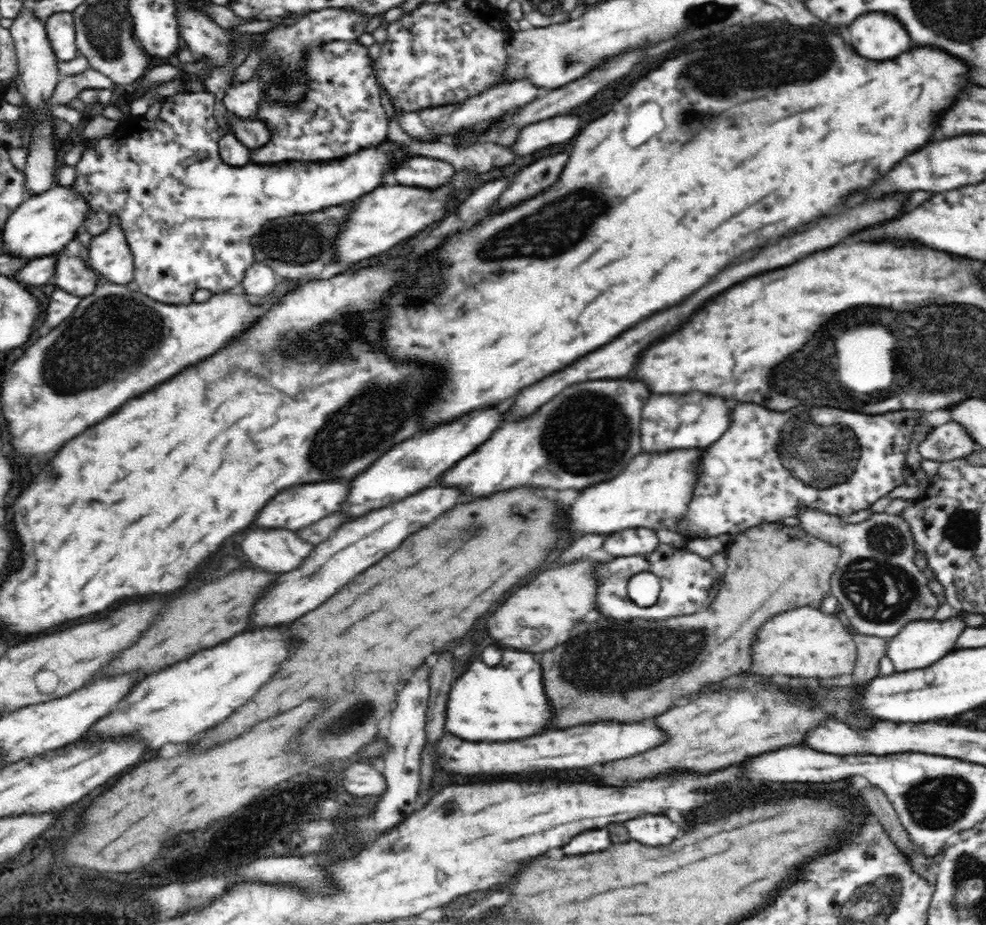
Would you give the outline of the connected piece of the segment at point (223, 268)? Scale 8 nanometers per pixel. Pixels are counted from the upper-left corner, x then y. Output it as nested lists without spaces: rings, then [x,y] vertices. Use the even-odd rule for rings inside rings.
[[[207,90],[174,94],[174,96],[170,96],[161,103],[161,111],[154,122],[145,119],[143,115],[131,115],[130,118],[119,121],[117,127],[108,136],[96,137],[96,140],[92,140],[94,146],[86,148],[80,162],[76,163],[76,180],[74,180],[72,188],[76,190],[75,194],[78,194],[80,199],[87,202],[87,206],[92,212],[83,221],[83,230],[92,235],[97,235],[106,232],[109,226],[112,226],[114,222],[118,222],[123,234],[126,235],[131,255],[134,258],[134,282],[138,284],[139,291],[142,294],[162,304],[188,304],[192,302],[191,293],[197,289],[222,292],[223,289],[237,287],[245,279],[246,270],[255,262],[254,252],[250,252],[250,238],[254,234],[258,234],[260,228],[269,220],[274,220],[278,216],[304,214],[304,212],[314,212],[314,210],[326,208],[326,206],[352,202],[352,200],[360,198],[362,194],[368,194],[376,186],[380,186],[382,184],[380,180],[384,178],[384,174],[394,170],[394,164],[396,164],[396,160],[394,160],[396,158],[394,156],[396,146],[394,144],[382,144],[378,148],[365,148],[366,152],[359,151],[356,156],[349,156],[350,160],[344,160],[342,164],[302,164],[294,160],[293,162],[274,163],[272,165],[258,165],[250,162],[248,165],[241,165],[236,168],[237,165],[226,164],[219,155],[218,141],[225,131],[214,118],[214,99],[214,95]]]

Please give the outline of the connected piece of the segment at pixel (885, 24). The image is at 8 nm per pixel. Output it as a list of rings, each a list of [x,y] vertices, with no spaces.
[[[862,15],[849,26],[850,44],[862,58],[892,60],[911,50],[910,35],[892,15]]]

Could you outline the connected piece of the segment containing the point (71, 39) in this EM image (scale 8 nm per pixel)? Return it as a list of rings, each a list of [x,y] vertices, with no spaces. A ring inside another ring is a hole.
[[[57,12],[51,14],[46,20],[46,32],[57,60],[67,62],[79,56],[79,50],[75,43],[75,24],[73,13]]]

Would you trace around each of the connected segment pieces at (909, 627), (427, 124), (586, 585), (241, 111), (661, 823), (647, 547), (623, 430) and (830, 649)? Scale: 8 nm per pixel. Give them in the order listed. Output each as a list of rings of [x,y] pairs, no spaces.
[[[962,611],[957,612],[956,616],[942,621],[936,619],[910,621],[898,631],[896,636],[890,637],[885,655],[892,660],[895,670],[904,672],[914,668],[926,668],[955,650],[956,639],[967,627],[961,613]]]
[[[520,79],[511,83],[500,82],[499,85],[485,90],[478,96],[474,95],[460,102],[460,104],[450,104],[434,108],[424,108],[412,112],[399,112],[397,114],[398,123],[402,130],[418,140],[432,142],[440,140],[444,136],[452,136],[460,132],[462,128],[471,128],[474,126],[490,123],[492,120],[504,116],[506,113],[519,109],[525,104],[541,97],[542,88],[534,85],[530,79]]]
[[[580,560],[554,570],[538,572],[522,588],[514,590],[506,602],[486,620],[488,634],[502,644],[522,652],[546,652],[568,640],[574,624],[595,609],[595,584],[586,576],[594,560]]]
[[[254,76],[252,80],[230,86],[223,98],[226,110],[242,119],[256,120],[262,84],[260,77]]]
[[[644,814],[640,818],[626,820],[624,824],[626,824],[632,840],[638,840],[638,842],[650,844],[650,846],[670,844],[670,840],[674,840],[674,836],[678,836],[678,832],[680,832],[680,826],[664,814],[650,814],[650,816]]]
[[[642,527],[628,528],[607,536],[601,553],[612,556],[634,556],[638,553],[651,553],[660,544],[653,530]]]
[[[598,380],[598,382],[574,384],[520,422],[514,420],[514,424],[500,424],[482,446],[477,446],[470,456],[461,458],[454,468],[450,468],[442,476],[440,484],[448,490],[458,490],[459,496],[484,498],[494,492],[518,486],[582,490],[590,484],[596,484],[598,480],[610,480],[610,476],[618,476],[618,472],[622,472],[622,468],[636,454],[642,452],[640,421],[648,396],[650,392],[646,392],[642,384],[634,384],[632,380]]]
[[[811,606],[795,608],[773,616],[762,628],[758,644],[753,644],[750,671],[760,676],[834,678],[852,674],[857,663],[857,644],[834,614],[822,614]]]

